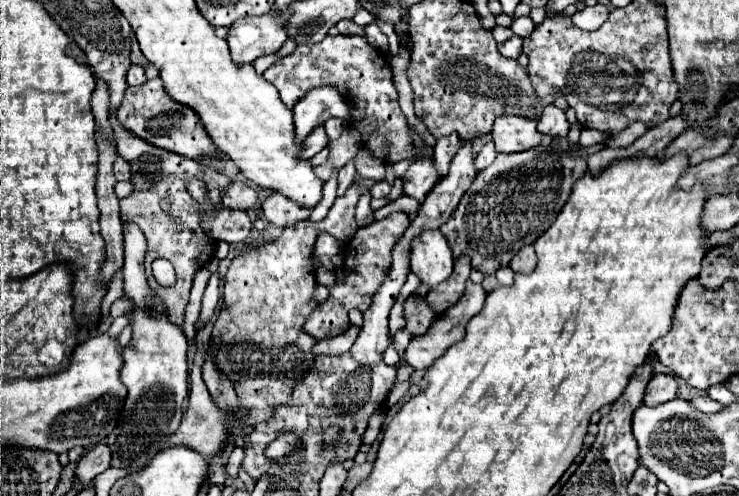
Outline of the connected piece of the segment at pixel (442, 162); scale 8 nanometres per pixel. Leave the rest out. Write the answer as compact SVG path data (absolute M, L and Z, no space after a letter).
M456 133L438 139L438 143L434 147L434 165L440 171L440 177L448 175L448 167L452 163L452 155L456 155L458 149L460 149L460 139L458 139Z

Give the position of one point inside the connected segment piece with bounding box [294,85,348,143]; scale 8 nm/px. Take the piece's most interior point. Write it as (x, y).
(323, 103)

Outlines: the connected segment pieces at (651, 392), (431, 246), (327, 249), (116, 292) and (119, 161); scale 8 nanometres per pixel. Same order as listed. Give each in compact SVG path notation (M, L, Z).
M654 375L646 387L644 405L656 407L660 403L666 403L676 397L676 389L678 389L678 383L672 375Z
M424 231L416 243L412 243L412 271L428 287L436 287L452 273L454 259L450 243L440 231Z
M322 233L314 245L314 253L316 257L322 261L322 267L326 271L334 271L334 265L331 261L332 255L336 255L340 251L340 243L328 235L328 233Z
M120 270L113 276L109 284L108 291L103 297L101 303L101 316L108 317L110 314L110 307L113 302L123 295L123 273L122 270Z
M116 157L114 159L114 177L118 179L118 181L126 181L126 179L130 179L130 175L132 175L132 169L130 169L130 165L128 165L128 161L124 161L124 157Z

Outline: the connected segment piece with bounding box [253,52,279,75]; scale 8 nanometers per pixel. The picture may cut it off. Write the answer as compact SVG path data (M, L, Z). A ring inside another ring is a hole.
M273 53L270 55L266 55L264 57L258 58L254 63L255 70L257 74L263 74L266 69L271 67L276 61L279 60L278 53Z

